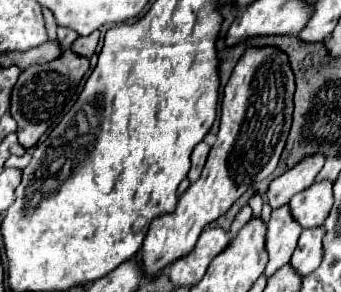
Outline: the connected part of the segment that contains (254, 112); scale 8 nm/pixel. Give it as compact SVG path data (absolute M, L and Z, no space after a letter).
M274 46L246 48L228 84L224 86L224 98L220 104L220 132L208 154L202 176L178 198L174 212L152 220L152 226L144 238L140 260L146 276L154 276L154 272L188 254L204 226L226 214L226 210L254 182L268 178L276 170L292 124L294 92L296 80L292 66L282 50L276 50Z

